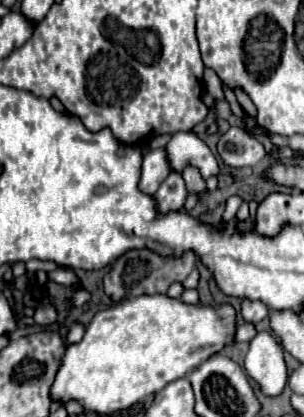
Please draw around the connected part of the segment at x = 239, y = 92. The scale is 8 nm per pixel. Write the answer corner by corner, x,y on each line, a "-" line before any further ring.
235,89
235,97
237,97
239,105
243,107
243,111
245,111
247,115
255,117
255,105
253,105
253,101
247,97
247,93
243,93
243,89

